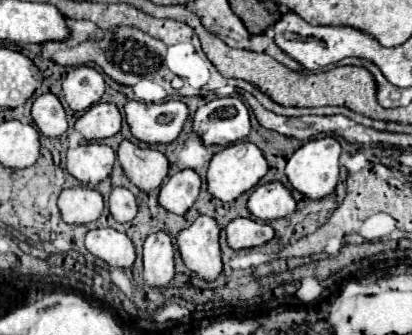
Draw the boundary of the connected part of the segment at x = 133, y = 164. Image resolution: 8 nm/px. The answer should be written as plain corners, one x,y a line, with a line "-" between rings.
124,139
116,155
128,179
142,191
158,189
168,177
168,159
152,147
140,147
138,143

